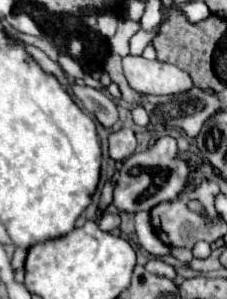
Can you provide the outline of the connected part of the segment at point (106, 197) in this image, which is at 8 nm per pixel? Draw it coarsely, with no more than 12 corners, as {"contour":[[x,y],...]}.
{"contour":[[107,181],[98,208],[105,211],[113,201],[113,186]]}

